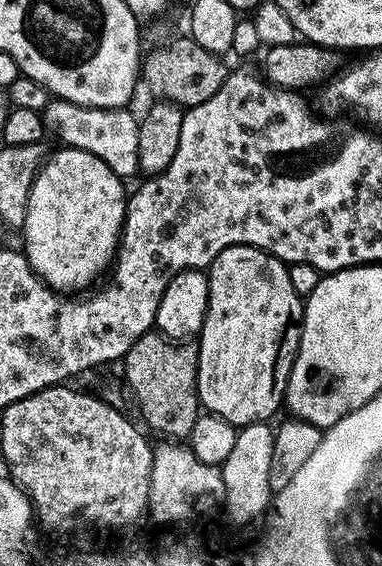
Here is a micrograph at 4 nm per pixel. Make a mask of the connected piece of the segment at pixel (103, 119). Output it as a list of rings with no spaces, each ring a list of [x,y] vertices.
[[[51,99],[47,101],[41,115],[45,131],[54,134],[65,147],[69,149],[82,150],[98,156],[110,167],[116,175],[123,178],[130,178],[130,175],[137,173],[137,154],[138,154],[138,128],[139,119],[132,114],[131,109],[91,109],[89,106],[76,105],[64,99]]]

